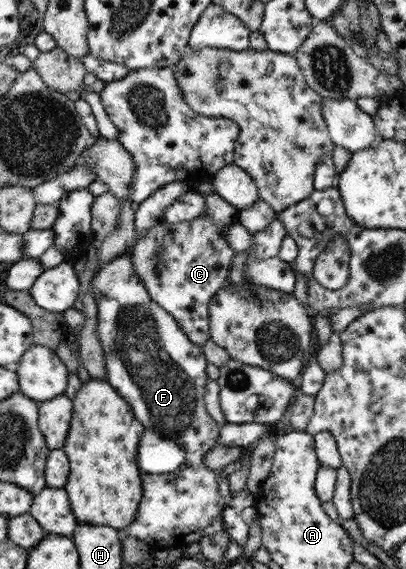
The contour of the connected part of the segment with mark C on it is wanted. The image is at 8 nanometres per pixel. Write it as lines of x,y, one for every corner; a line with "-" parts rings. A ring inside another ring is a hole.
206,192
204,196
207,199
208,209
204,212
204,216
200,216
200,219
175,224
160,221
156,227
148,228
148,232
133,245
135,255
132,255
135,273
144,281
151,297
172,314
172,317
183,328
184,333
187,333
187,336
199,346
204,345
211,338
210,304
216,293
228,289
228,280
236,251
232,249
227,240
224,229
238,221
240,211
231,202
224,201
224,198
217,193

